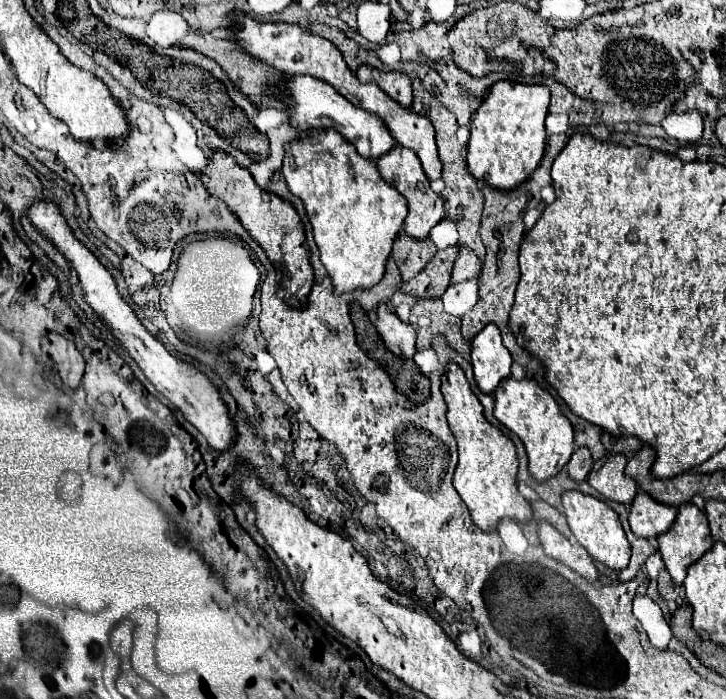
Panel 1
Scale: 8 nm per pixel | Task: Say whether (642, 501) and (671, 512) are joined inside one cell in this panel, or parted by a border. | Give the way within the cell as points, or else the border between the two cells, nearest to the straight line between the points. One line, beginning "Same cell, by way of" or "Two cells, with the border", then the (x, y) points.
Same cell, by way of (656, 509)

